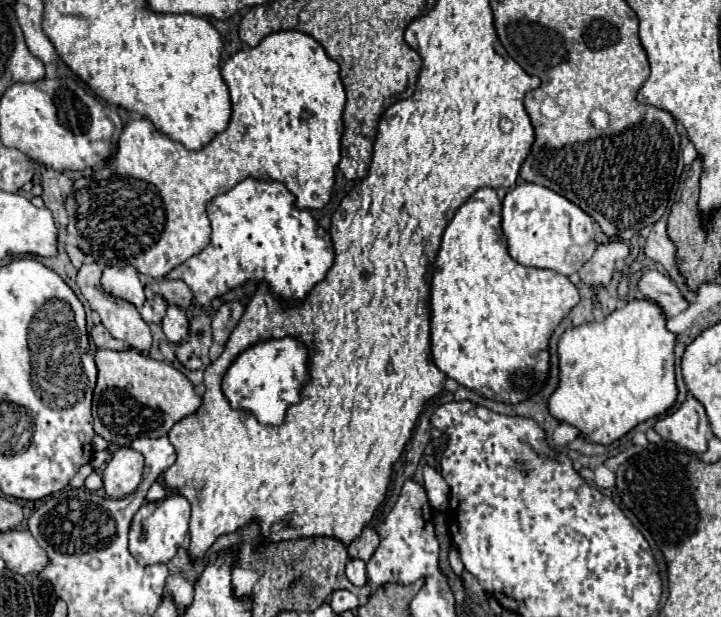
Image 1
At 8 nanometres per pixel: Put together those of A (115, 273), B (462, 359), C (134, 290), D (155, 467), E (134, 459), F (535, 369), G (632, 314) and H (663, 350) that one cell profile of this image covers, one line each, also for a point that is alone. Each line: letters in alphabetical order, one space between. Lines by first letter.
A C
B F
D
E
G H

